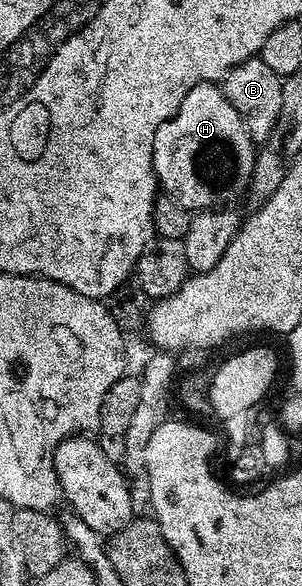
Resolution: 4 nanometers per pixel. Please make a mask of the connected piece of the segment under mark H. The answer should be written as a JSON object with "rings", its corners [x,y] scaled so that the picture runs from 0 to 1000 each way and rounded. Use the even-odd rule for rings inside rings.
{"rings":[[[669,138],[596,176],[583,196],[530,210],[503,254],[510,299],[533,328],[596,353],[692,360],[748,353],[831,321],[848,280],[848,242],[828,234],[808,203],[755,176],[719,143]]]}

